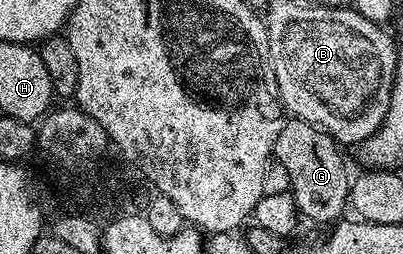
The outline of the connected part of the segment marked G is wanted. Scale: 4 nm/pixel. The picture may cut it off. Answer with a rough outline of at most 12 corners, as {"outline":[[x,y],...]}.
{"outline":[[283,121],[274,158],[303,219],[347,213],[352,174],[320,127]]}

